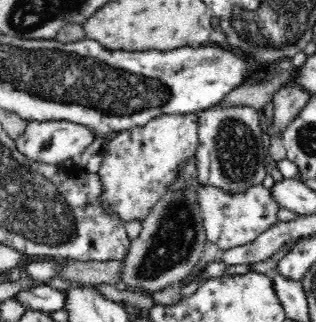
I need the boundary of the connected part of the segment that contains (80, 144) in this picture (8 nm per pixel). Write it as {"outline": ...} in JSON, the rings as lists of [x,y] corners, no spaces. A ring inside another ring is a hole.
{"outline":[[[30,120],[24,134],[20,138],[16,138],[16,146],[18,150],[36,162],[48,162],[48,164],[62,164],[64,160],[72,158],[78,160],[82,156],[82,152],[98,138],[98,132],[92,130],[86,124],[76,124],[72,120]]]}

